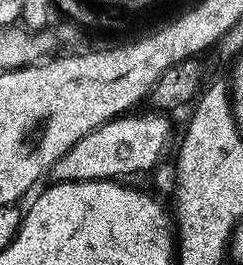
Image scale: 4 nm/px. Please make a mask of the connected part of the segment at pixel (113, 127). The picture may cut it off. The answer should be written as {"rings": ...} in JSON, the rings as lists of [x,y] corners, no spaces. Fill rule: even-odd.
{"rings":[[[149,112],[150,114],[125,114],[121,118],[114,118],[105,122],[100,128],[94,129],[83,139],[78,140],[56,162],[51,170],[51,177],[57,182],[93,182],[111,181],[125,178],[128,174],[134,174],[140,170],[148,170],[154,167],[165,154],[172,136],[172,128],[167,115],[160,112]]]}

